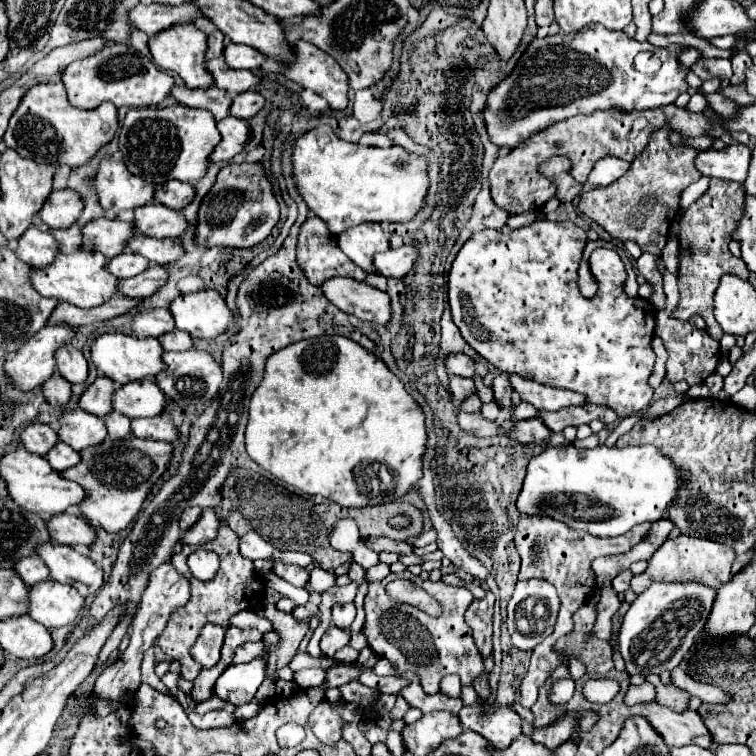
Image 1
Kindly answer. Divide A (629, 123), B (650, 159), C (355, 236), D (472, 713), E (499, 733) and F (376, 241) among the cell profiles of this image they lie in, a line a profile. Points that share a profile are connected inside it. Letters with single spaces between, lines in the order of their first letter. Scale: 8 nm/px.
A
B
C F
D E

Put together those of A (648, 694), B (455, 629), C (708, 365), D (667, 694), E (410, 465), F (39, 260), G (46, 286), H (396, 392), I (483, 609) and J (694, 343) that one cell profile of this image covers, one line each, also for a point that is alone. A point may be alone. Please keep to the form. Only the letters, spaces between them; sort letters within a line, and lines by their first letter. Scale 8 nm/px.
A
B
C J
D
E H
F
G
I

